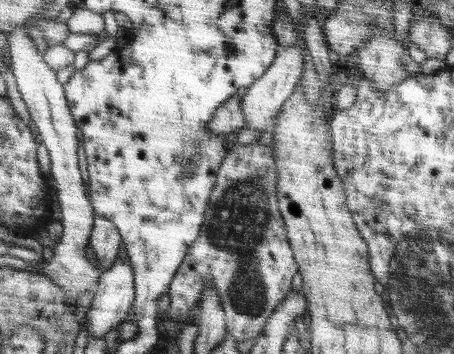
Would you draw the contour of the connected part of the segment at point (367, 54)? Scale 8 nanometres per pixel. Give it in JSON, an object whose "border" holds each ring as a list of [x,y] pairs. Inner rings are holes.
{"border":[[[379,27],[371,28],[371,41],[356,53],[362,77],[370,80],[376,90],[388,92],[392,85],[421,73],[421,65],[410,57],[402,40],[383,33]]]}

